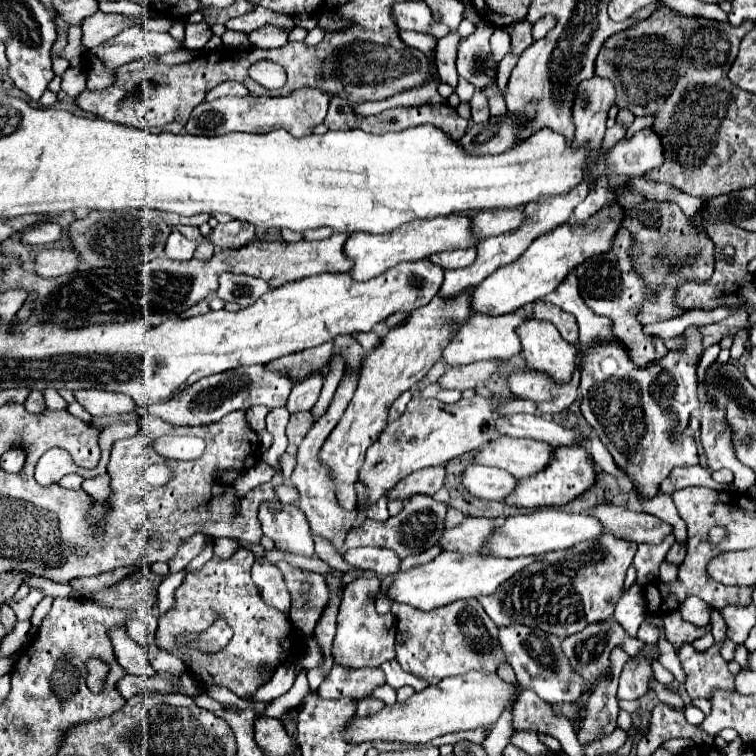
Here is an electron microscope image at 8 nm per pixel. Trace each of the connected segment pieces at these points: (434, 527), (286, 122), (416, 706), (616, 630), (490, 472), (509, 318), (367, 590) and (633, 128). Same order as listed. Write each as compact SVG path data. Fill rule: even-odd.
M413 495L411 499L407 499L405 509L397 517L391 517L385 523L367 519L359 531L351 531L351 535L345 539L343 545L387 547L387 549L394 551L400 559L404 559L408 556L408 551L407 546L403 545L403 539L409 539L409 555L417 555L417 553L433 547L439 541L439 531L443 531L443 527L445 527L445 523L443 523L445 513L447 513L445 503L439 503L439 501L425 497L425 495Z
M301 87L297 91L291 91L285 97L221 97L217 101L203 101L199 103L187 125L185 131L191 135L225 135L233 131L245 131L245 133L269 133L273 129L283 127L295 137L305 137L311 133L315 125L319 125L327 115L329 105L329 93L313 89L313 87Z
M469 671L469 675L449 677L437 685L429 685L425 691L415 693L403 703L385 705L379 713L369 717L353 715L351 721L345 723L343 741L349 745L357 743L375 743L375 741L389 741L389 743L403 743L403 745L419 745L427 743L435 737L463 731L463 729L477 729L493 725L501 711L509 705L515 687L501 681L499 675Z
M609 617L605 621L599 621L595 625L587 625L583 631L569 635L567 639L563 639L563 653L569 657L571 665L575 667L575 671L579 671L583 677L587 679L597 679L599 675L603 675L603 671L609 669L609 655L615 647L623 649L629 657L639 653L639 647L643 647L645 643L641 643L635 637L629 637L625 633L625 629L617 623L615 617Z
M469 465L463 469L461 483L471 495L479 499L503 501L509 495L509 491L513 491L517 481L511 479L507 471L499 471L495 467L483 467L483 465Z
M523 309L511 313L511 315L501 315L501 317L491 317L491 315L471 315L465 325L457 329L453 339L447 343L443 349L443 361L447 365L461 365L461 363L473 363L481 359L511 359L513 355L519 355L519 337L515 337L515 327L527 317Z
M361 571L355 581L343 591L343 601L337 613L337 633L331 645L335 665L345 667L379 667L395 657L395 617L391 613L379 615L373 607L363 607L363 599L381 587L381 579L375 571Z
M636 117L633 123L630 125L627 135L625 135L625 139L629 139L633 133L647 127L651 126L654 121L654 117Z

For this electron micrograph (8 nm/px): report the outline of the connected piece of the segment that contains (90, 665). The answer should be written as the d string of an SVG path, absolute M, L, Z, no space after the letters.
M87 659L87 687L89 691L93 693L99 693L103 691L103 683L107 679L107 673L109 673L109 665L105 661L99 661L99 659Z

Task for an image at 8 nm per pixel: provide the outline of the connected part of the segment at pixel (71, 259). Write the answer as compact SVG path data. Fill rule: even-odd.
M45 249L35 257L35 273L41 277L61 277L73 273L79 257L71 249Z

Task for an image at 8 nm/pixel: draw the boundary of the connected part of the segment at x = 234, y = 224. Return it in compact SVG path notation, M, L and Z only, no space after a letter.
M231 221L231 223L219 223L211 229L207 235L207 241L213 243L215 251L223 249L241 249L249 245L255 239L255 227L243 221Z

